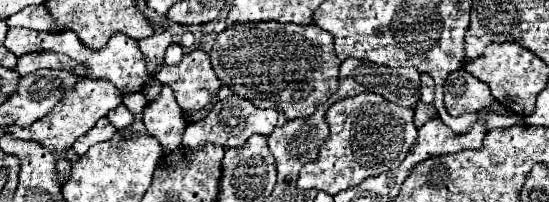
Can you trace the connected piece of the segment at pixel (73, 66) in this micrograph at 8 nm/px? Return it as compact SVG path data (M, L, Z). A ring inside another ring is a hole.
M28 53L20 57L20 63L16 65L16 71L20 73L20 77L26 77L42 67L48 69L56 69L56 67L64 67L68 71L76 71L78 75L84 77L84 67L80 67L78 63L72 63L66 55L56 55L56 53Z

